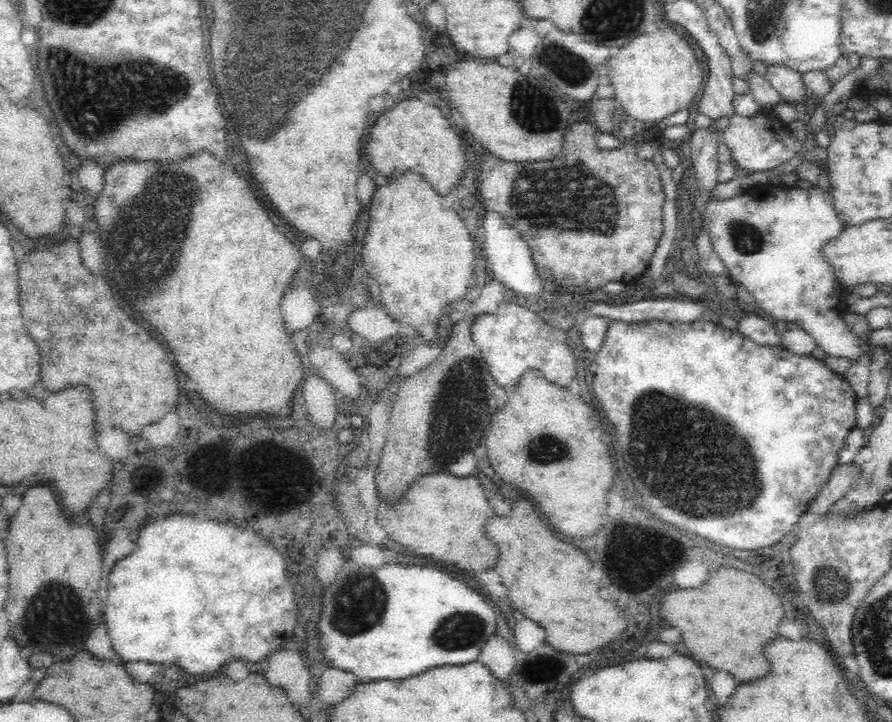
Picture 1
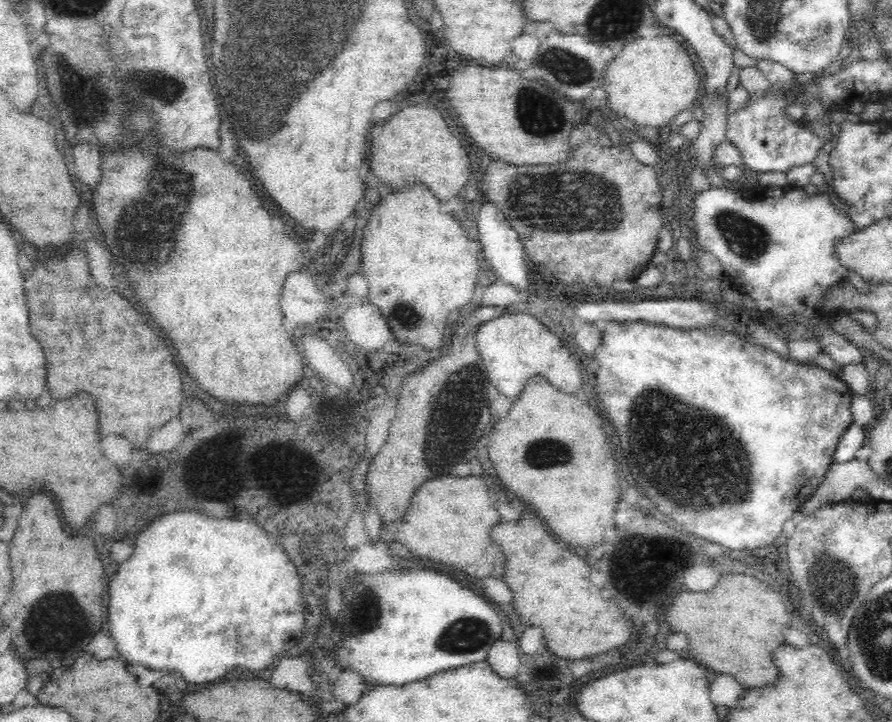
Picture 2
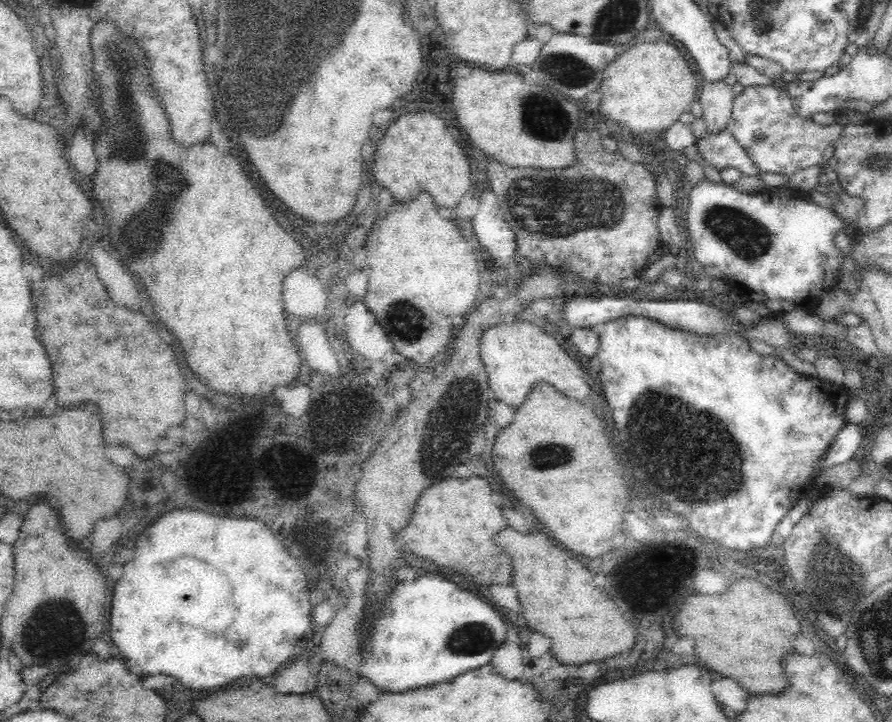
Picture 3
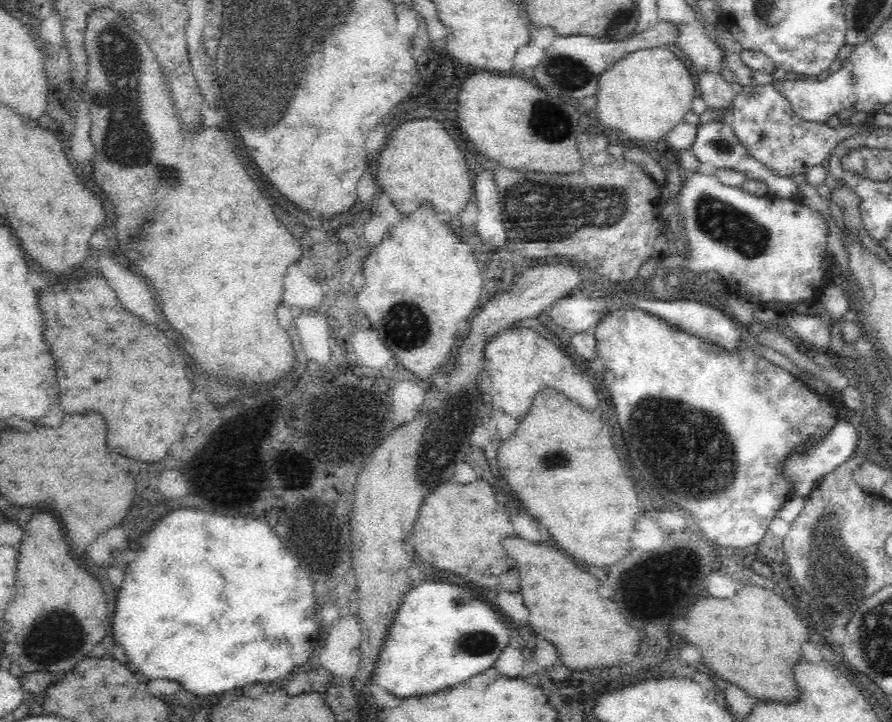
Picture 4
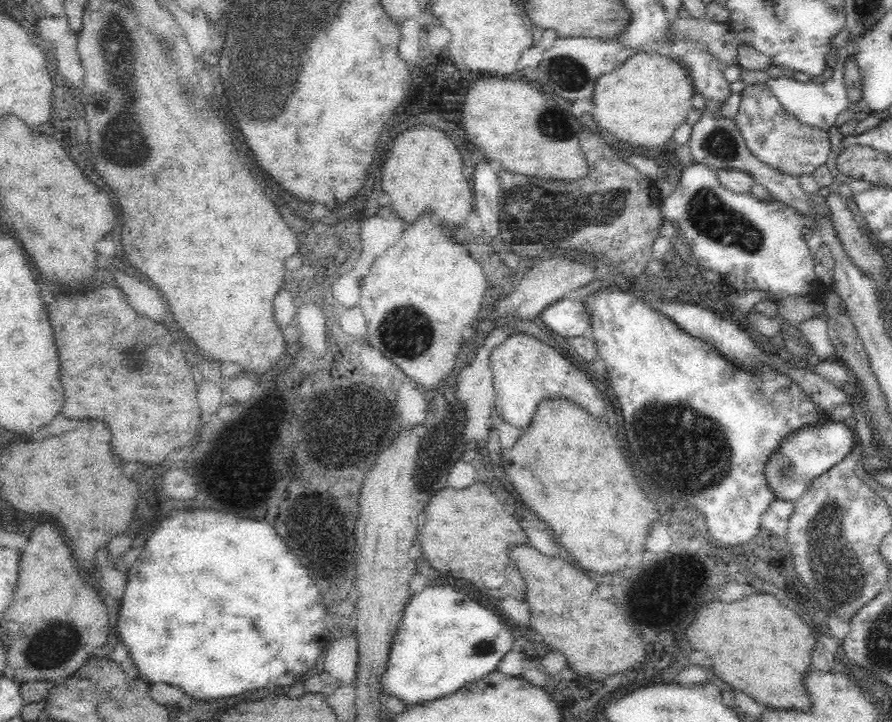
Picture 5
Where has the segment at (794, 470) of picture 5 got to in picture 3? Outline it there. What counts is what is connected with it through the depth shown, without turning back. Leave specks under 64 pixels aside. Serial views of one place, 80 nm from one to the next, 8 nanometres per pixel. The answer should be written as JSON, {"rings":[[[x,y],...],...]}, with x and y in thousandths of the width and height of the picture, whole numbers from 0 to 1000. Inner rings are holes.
{"rings":[[[957,586],[946,587],[944,596],[939,600],[933,620],[926,629],[925,637],[922,637],[922,651],[944,643],[961,633],[966,615],[966,591]]]}

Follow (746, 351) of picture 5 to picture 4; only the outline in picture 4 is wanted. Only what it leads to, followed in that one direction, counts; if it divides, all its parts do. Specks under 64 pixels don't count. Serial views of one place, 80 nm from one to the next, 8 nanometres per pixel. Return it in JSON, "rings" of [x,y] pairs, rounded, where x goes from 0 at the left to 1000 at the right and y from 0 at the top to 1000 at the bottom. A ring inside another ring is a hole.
{"rings":[[[760,416],[749,418],[749,429],[744,432],[725,434],[737,438],[760,457],[794,470],[816,485],[834,470],[823,446],[814,435],[809,435],[809,429],[787,418]]]}

